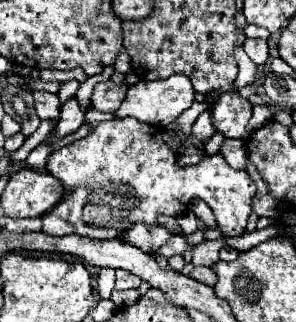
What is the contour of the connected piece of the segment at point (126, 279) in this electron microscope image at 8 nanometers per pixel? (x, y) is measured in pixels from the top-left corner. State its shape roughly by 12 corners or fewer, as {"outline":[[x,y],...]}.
{"outline":[[116,270],[116,290],[138,288],[136,280],[130,272]]}

